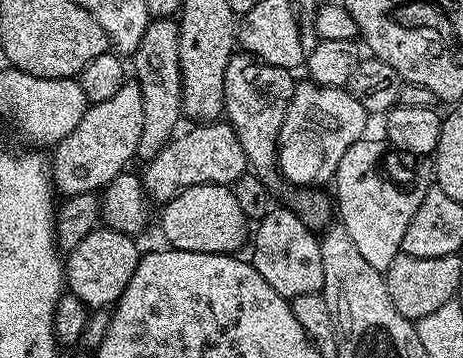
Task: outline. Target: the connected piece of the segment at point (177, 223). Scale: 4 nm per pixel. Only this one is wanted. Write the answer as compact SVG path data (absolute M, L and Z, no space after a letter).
M205 183L192 185L180 192L171 203L165 204L162 211L162 235L169 246L176 251L192 253L212 253L229 255L238 253L242 246L247 246L248 218L233 190L225 183Z

